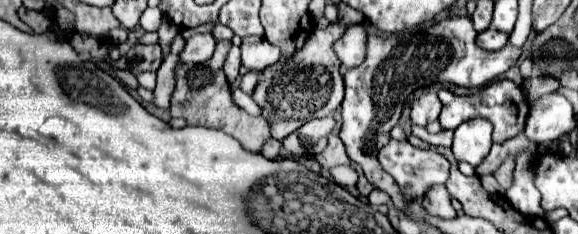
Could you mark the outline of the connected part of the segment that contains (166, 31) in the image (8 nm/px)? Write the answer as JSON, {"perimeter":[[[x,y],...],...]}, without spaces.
{"perimeter":[[[163,16],[161,26],[159,26],[159,30],[157,30],[157,34],[159,34],[159,44],[161,44],[161,48],[163,48],[163,54],[169,52],[169,44],[171,44],[171,40],[177,36],[177,32],[179,32],[179,28],[175,28],[175,24],[171,24],[171,20],[167,20],[167,18]]]}

